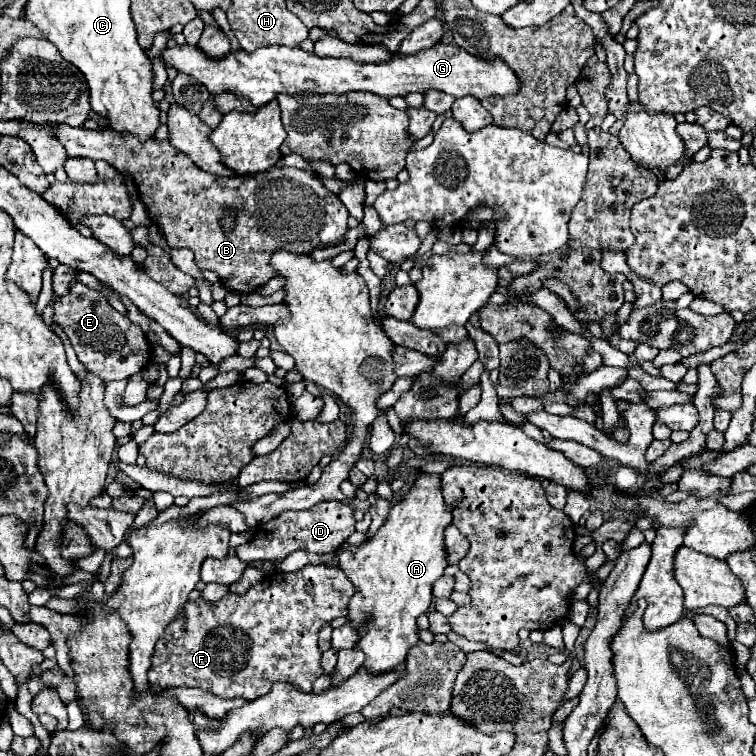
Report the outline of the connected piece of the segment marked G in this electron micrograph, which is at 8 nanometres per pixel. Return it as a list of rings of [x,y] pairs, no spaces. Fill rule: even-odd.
[[[436,44],[428,48],[428,52],[418,52],[416,56],[400,56],[394,54],[390,62],[380,64],[360,64],[350,58],[320,58],[316,54],[304,52],[302,48],[280,48],[268,46],[258,48],[256,52],[230,52],[224,60],[208,60],[200,56],[196,46],[174,46],[166,48],[162,54],[164,62],[178,68],[198,82],[202,82],[212,94],[230,90],[238,96],[248,98],[254,106],[268,104],[276,94],[344,94],[352,90],[364,90],[378,96],[404,96],[408,92],[426,92],[426,90],[440,90],[452,94],[454,98],[460,96],[504,96],[516,94],[522,88],[520,76],[500,58],[484,60],[480,56],[468,54],[460,46]]]

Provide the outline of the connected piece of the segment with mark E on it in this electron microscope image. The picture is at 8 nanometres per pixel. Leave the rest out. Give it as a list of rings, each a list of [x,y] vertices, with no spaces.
[[[72,282],[68,294],[56,298],[52,320],[62,326],[86,370],[104,382],[126,380],[140,372],[152,358],[152,346],[142,328],[116,312],[100,290],[88,288],[82,282]]]

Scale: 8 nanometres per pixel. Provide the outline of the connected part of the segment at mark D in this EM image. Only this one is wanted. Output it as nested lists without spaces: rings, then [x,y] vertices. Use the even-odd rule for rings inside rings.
[[[322,502],[302,512],[282,512],[280,516],[272,518],[266,524],[256,526],[254,536],[250,542],[236,548],[236,556],[244,562],[250,560],[284,560],[294,550],[308,550],[308,552],[336,552],[340,544],[356,530],[354,528],[354,508],[346,502]]]

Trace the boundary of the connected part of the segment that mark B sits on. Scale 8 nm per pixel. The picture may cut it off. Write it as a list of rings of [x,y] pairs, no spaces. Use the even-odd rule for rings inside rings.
[[[56,124],[56,136],[64,144],[68,156],[104,160],[114,166],[118,172],[128,172],[138,186],[138,196],[148,208],[148,218],[160,228],[170,248],[190,248],[196,254],[196,266],[202,270],[214,270],[220,276],[220,282],[226,290],[236,294],[252,294],[256,288],[264,286],[270,278],[276,276],[270,256],[274,250],[286,250],[292,254],[310,254],[314,248],[338,246],[348,234],[348,210],[334,192],[328,192],[322,178],[298,168],[272,166],[258,174],[246,176],[214,176],[198,168],[188,156],[172,148],[166,140],[140,140],[130,132],[106,130],[86,130],[82,126],[72,128],[68,124]],[[232,210],[234,228],[222,230],[222,216]]]

